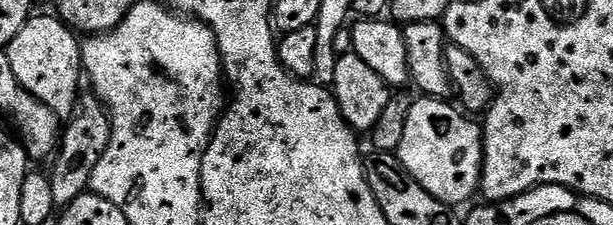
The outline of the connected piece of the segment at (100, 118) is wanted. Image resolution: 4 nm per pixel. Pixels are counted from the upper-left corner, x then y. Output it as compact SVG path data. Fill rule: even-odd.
M93 94L79 95L73 116L61 129L60 143L52 160L54 169L49 169L48 172L55 209L67 208L72 202L76 202L76 198L87 195L92 170L96 170L96 162L100 162L109 141L110 113L106 111L106 105Z

